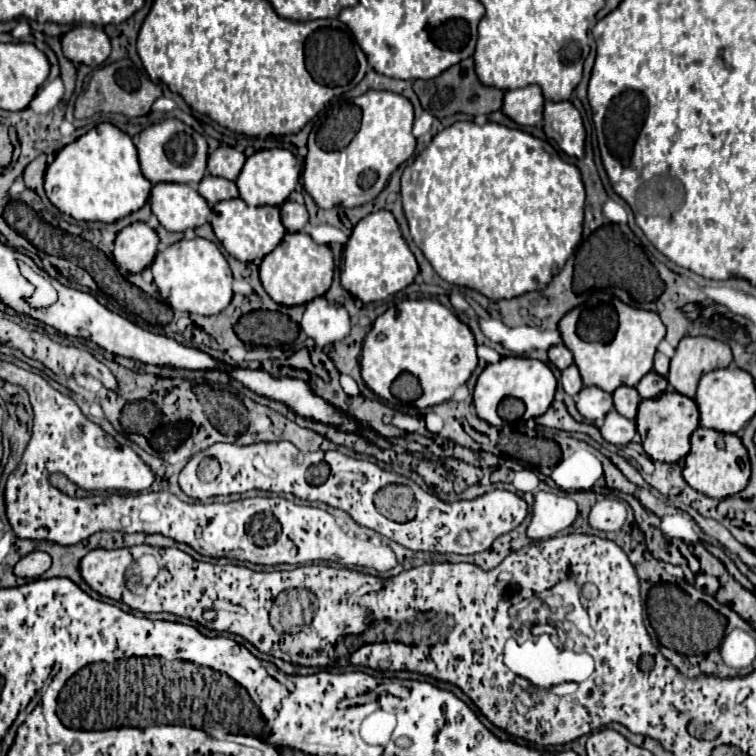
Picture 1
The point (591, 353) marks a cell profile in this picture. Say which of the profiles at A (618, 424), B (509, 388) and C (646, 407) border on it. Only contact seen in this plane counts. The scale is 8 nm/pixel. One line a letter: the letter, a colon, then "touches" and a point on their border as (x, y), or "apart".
A: apart
B: apart
C: apart

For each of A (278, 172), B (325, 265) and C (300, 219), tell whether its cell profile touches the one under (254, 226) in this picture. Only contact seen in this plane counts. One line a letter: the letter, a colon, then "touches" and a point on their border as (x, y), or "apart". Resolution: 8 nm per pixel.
A: touches (256, 206)
B: touches (274, 249)
C: touches (281, 220)

